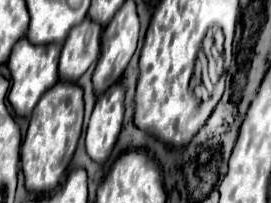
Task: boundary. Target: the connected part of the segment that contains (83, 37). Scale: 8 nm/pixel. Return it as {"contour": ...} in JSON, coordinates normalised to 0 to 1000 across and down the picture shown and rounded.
{"contour":[[[317,89],[288,138],[258,148],[258,177],[244,177],[229,217],[221,266],[221,325],[214,365],[236,404],[280,404],[332,315],[351,315],[369,276],[369,167],[376,138],[347,118],[347,99]]]}

